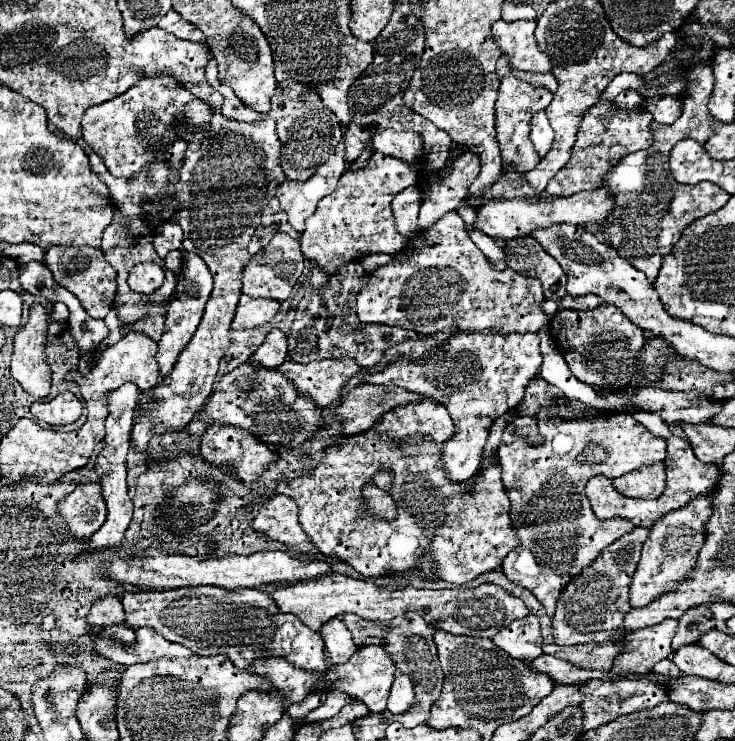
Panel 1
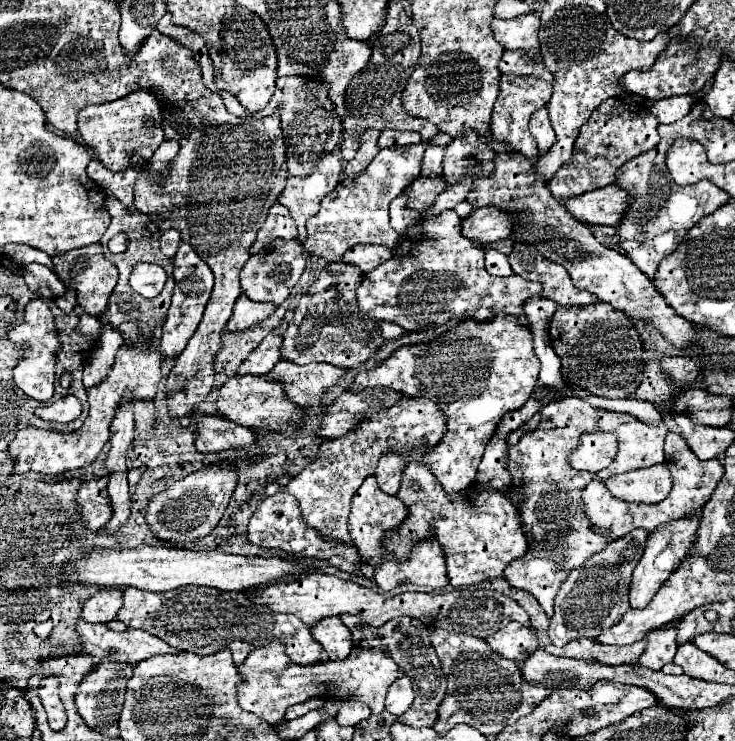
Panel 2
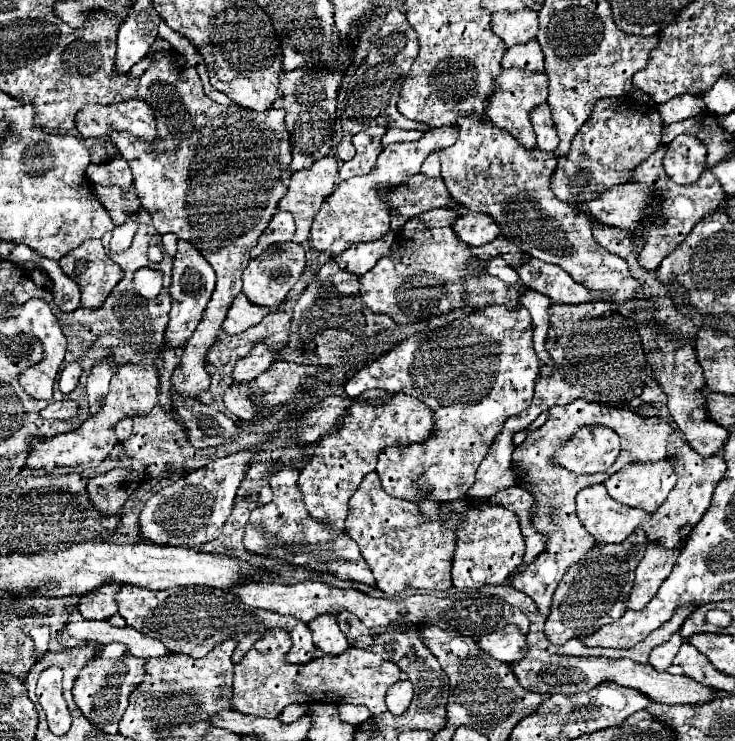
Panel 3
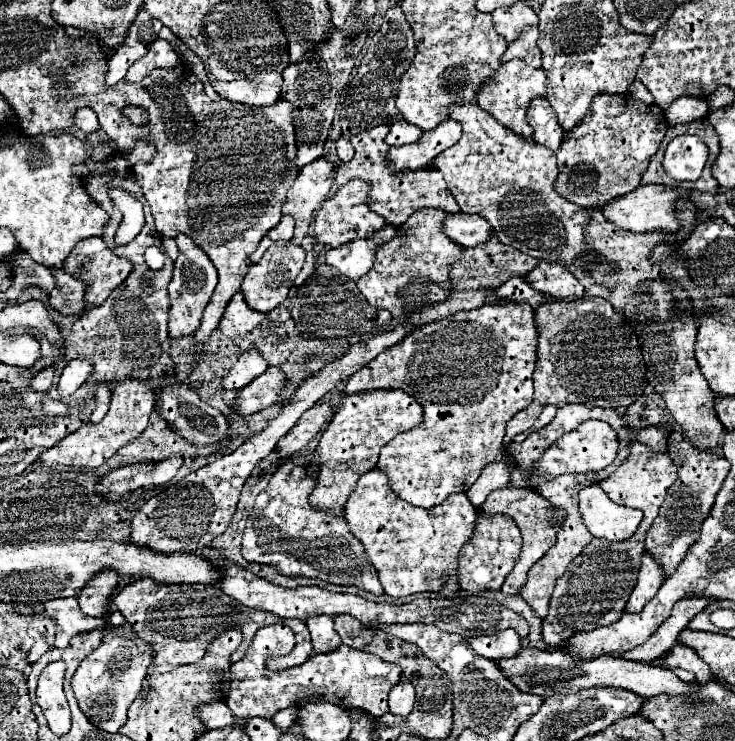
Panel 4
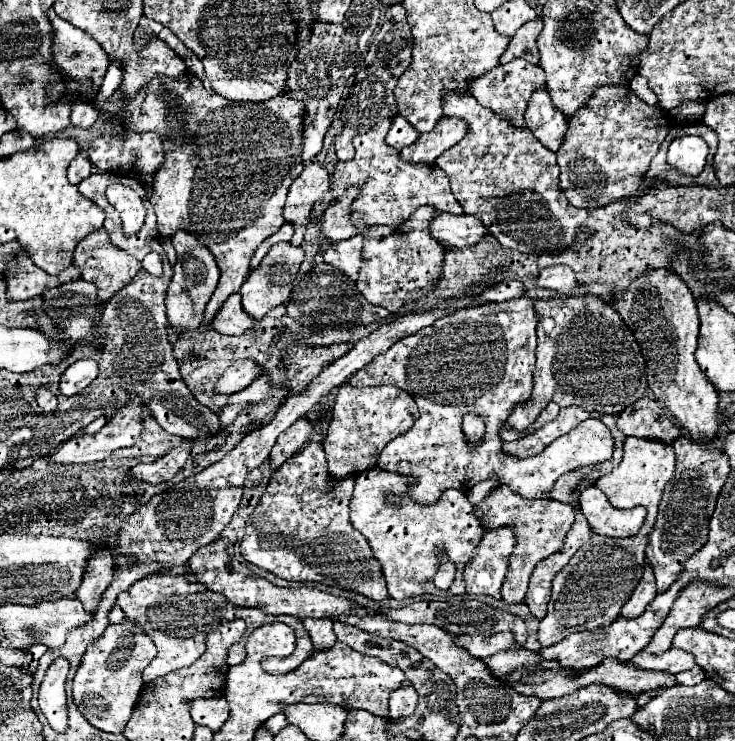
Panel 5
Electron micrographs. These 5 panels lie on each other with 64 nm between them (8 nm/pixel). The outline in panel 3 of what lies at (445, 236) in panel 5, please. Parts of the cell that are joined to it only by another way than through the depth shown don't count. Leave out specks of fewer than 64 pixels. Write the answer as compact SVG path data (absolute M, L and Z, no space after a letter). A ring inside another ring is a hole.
M466 210L454 220L454 232L468 246L482 246L482 244L492 242L500 234L500 228L490 216L482 212Z

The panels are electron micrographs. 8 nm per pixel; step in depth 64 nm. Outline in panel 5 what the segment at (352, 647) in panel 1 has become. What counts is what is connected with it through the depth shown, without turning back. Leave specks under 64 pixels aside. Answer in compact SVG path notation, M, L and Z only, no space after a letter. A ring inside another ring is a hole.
M306 618L306 620L302 620L302 624L304 624L306 632L310 634L310 640L312 640L316 650L324 650L324 648L334 646L336 634L332 630L332 620L330 618L318 618L318 620Z

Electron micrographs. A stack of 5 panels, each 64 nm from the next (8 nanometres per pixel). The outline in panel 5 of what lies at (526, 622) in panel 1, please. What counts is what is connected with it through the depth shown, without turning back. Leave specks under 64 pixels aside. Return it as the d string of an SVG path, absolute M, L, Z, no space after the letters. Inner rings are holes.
M500 632L490 636L456 636L456 646L468 650L474 658L486 658L500 650L510 650L514 646L514 634Z

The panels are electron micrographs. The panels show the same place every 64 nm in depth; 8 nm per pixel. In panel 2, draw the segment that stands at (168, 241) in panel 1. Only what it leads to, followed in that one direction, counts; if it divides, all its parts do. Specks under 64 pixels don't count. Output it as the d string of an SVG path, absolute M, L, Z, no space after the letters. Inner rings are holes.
M170 228L170 230L166 230L166 232L162 232L162 238L160 238L160 248L162 248L162 252L166 254L166 256L174 256L176 254L176 250L178 250L178 244L180 244L180 234L174 230L174 228Z

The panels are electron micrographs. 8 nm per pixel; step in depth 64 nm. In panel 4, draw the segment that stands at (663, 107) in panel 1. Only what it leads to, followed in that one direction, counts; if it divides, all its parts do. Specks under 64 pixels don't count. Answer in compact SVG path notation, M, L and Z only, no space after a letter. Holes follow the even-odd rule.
M678 98L676 102L672 102L672 106L666 110L666 120L670 124L684 124L684 122L692 122L698 118L704 118L708 114L708 102L702 98Z

